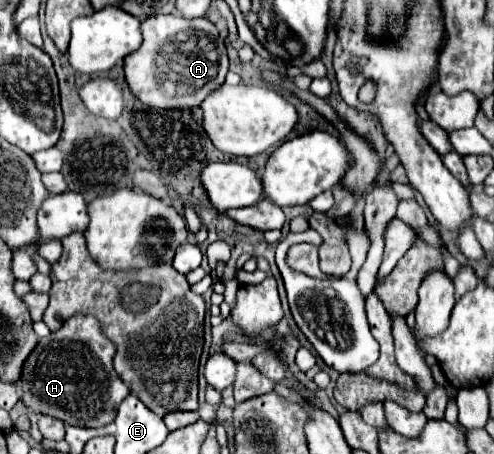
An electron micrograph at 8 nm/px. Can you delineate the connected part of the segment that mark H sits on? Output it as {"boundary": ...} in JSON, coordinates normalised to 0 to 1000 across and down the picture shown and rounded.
{"boundary":[[[148,696],[115,731],[83,744],[55,789],[43,828],[47,885],[67,907],[99,912],[144,938],[213,938],[233,925],[237,894],[261,855],[229,811],[229,753],[204,731],[188,696]]]}

